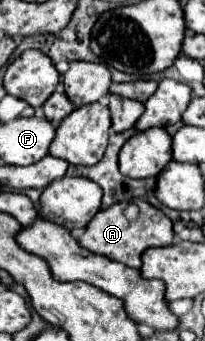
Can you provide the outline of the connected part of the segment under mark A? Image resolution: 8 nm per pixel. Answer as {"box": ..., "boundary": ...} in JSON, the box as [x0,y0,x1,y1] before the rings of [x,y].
{"box":[78,200,174,268],"boundary":[[[134,200],[134,204],[140,208],[136,220],[128,220],[124,216],[124,208],[128,206],[128,202],[118,202],[106,210],[100,210],[86,226],[86,232],[80,236],[78,240],[80,246],[94,254],[102,254],[110,260],[118,260],[130,268],[140,268],[142,266],[140,256],[146,248],[172,244],[174,230],[172,230],[170,218],[160,208],[154,208],[152,204],[148,204],[146,200]]]}

